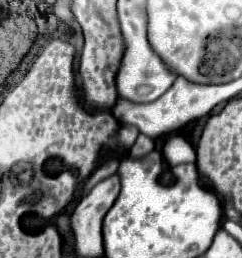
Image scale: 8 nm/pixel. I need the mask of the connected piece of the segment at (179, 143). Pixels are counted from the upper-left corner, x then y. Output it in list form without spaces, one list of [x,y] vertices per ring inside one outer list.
[[[171,135],[163,143],[163,159],[169,167],[181,165],[181,163],[193,163],[195,161],[195,148],[191,142],[181,135]]]

